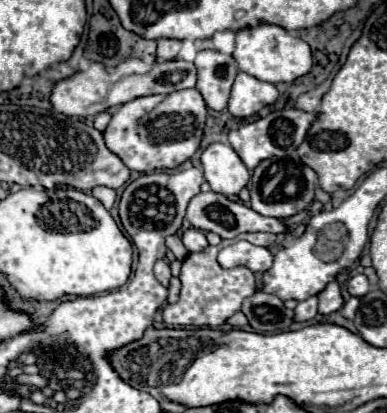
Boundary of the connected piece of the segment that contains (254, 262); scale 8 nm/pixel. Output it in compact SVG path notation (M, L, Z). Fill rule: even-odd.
M245 240L229 244L219 252L219 264L223 268L233 268L243 264L251 272L265 272L267 268L271 268L271 260L273 260L273 254L267 248L255 246Z

